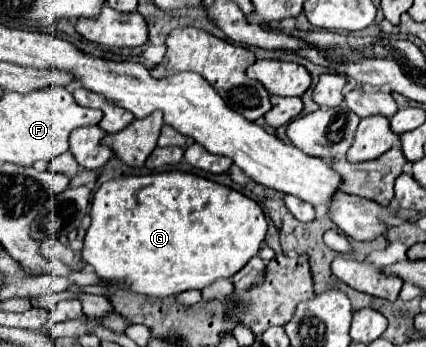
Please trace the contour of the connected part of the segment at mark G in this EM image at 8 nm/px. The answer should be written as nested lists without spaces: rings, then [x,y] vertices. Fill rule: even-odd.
[[[180,170],[120,176],[104,182],[94,194],[90,218],[82,260],[90,264],[100,278],[108,282],[126,282],[134,292],[152,298],[168,298],[194,288],[202,290],[218,278],[234,276],[258,254],[266,236],[266,218],[254,200],[228,186]]]

